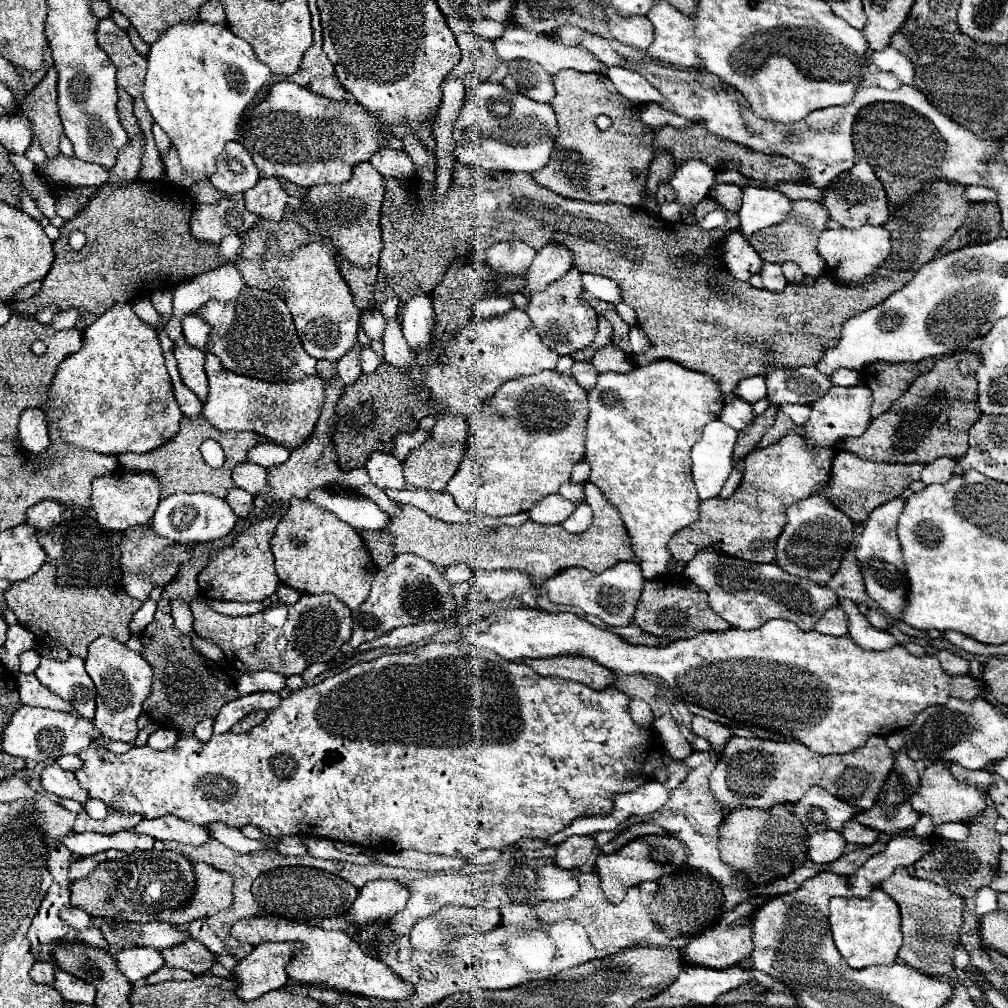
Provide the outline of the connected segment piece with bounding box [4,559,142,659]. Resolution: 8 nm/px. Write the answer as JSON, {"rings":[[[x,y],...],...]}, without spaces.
{"rings":[[[50,559],[46,561],[38,573],[30,579],[16,581],[6,593],[6,603],[18,617],[18,623],[36,635],[38,645],[52,645],[58,643],[70,651],[70,655],[86,657],[88,645],[106,635],[120,643],[130,639],[128,623],[132,615],[140,609],[140,601],[126,595],[120,583],[104,585],[104,581],[92,581],[90,585],[84,579],[84,573],[76,573],[70,565],[56,563]]]}

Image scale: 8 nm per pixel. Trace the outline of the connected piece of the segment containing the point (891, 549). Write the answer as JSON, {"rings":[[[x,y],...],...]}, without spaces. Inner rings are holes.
{"rings":[[[892,499],[880,507],[876,507],[864,523],[864,529],[862,529],[862,535],[860,535],[856,553],[854,553],[860,563],[866,593],[894,619],[900,619],[900,611],[904,607],[904,595],[908,589],[902,551],[900,551],[900,543],[896,537],[896,523],[898,523],[902,507],[904,507],[904,499]]]}

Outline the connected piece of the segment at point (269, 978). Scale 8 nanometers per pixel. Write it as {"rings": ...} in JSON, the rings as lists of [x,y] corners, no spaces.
{"rings":[[[286,941],[286,943],[264,943],[254,947],[234,969],[232,977],[238,979],[238,995],[246,1001],[258,999],[266,991],[280,989],[288,983],[286,965],[292,955],[296,955],[304,943]]]}

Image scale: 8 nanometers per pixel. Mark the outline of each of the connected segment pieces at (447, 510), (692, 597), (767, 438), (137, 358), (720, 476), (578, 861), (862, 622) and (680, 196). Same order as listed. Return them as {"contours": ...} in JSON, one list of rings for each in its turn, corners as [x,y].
{"contours":[[[[406,487],[406,489],[388,489],[386,495],[388,495],[392,501],[396,501],[396,503],[414,505],[414,507],[426,511],[430,517],[434,517],[434,519],[438,519],[438,521],[444,521],[444,523],[468,523],[468,521],[474,519],[472,513],[466,513],[466,511],[462,511],[460,507],[456,507],[454,499],[446,495],[446,487],[444,487],[444,491],[426,491],[426,489],[408,489],[408,487]]],[[[662,575],[646,581],[640,601],[636,605],[634,623],[646,633],[668,637],[670,641],[696,637],[702,631],[724,631],[730,627],[720,615],[710,611],[706,593],[698,589],[692,581],[688,581],[684,575]]],[[[778,411],[774,425],[764,433],[764,437],[760,439],[758,447],[760,447],[760,449],[762,449],[762,447],[768,447],[768,445],[776,443],[778,439],[786,437],[790,431],[794,431],[794,433],[798,433],[798,435],[804,435],[804,425],[796,425],[788,415],[784,415],[782,411]]],[[[116,303],[86,327],[82,349],[58,365],[50,387],[50,403],[44,407],[44,413],[58,421],[62,439],[94,453],[148,453],[170,441],[178,433],[182,415],[172,395],[172,381],[164,365],[156,331],[142,323],[128,303]]],[[[720,419],[704,427],[702,439],[692,447],[692,479],[700,499],[718,497],[722,485],[730,477],[734,469],[732,451],[736,439],[738,433]]],[[[574,835],[558,845],[556,863],[564,869],[582,867],[596,847],[596,839],[592,835]]],[[[842,599],[840,607],[846,611],[848,617],[848,635],[858,647],[864,647],[866,651],[888,651],[898,645],[890,631],[880,631],[872,627],[868,619],[858,611],[856,603],[852,603],[850,599]]],[[[686,161],[676,167],[670,179],[670,185],[676,195],[676,203],[684,207],[688,213],[696,209],[696,205],[708,195],[708,189],[714,185],[716,173],[702,161]]]]}

